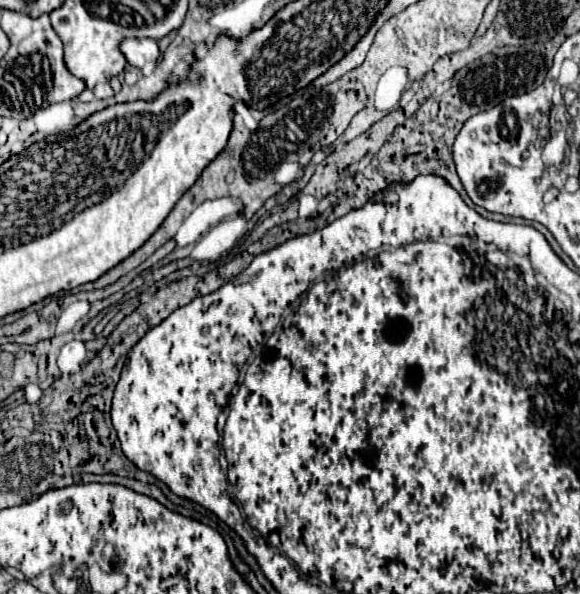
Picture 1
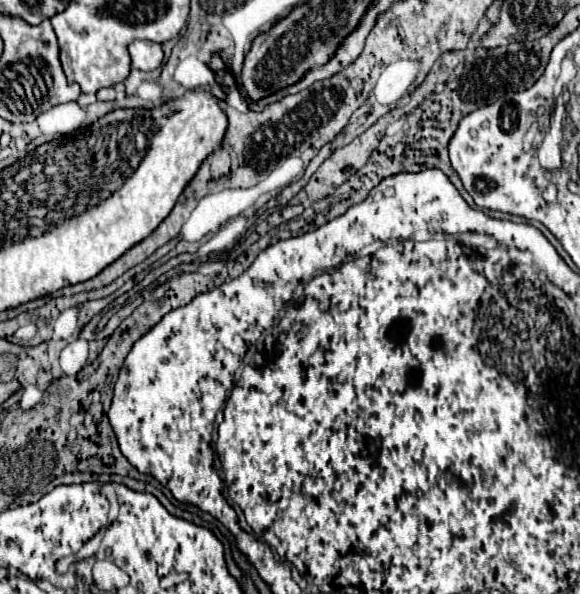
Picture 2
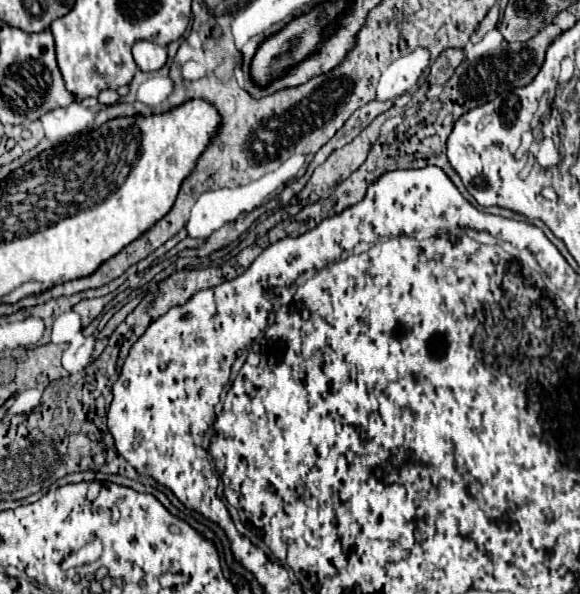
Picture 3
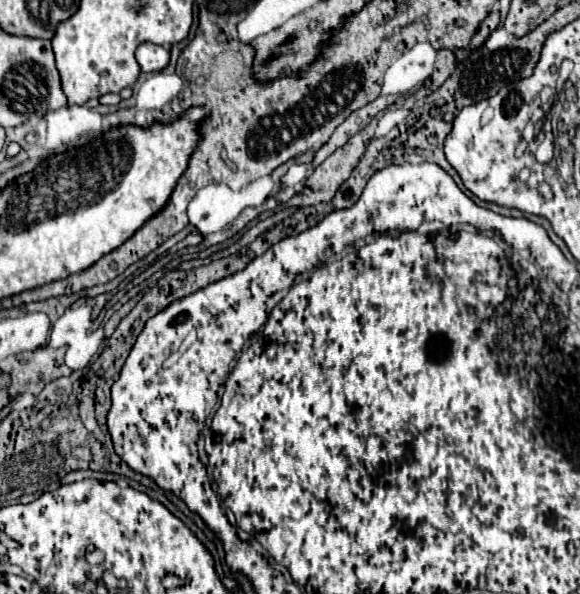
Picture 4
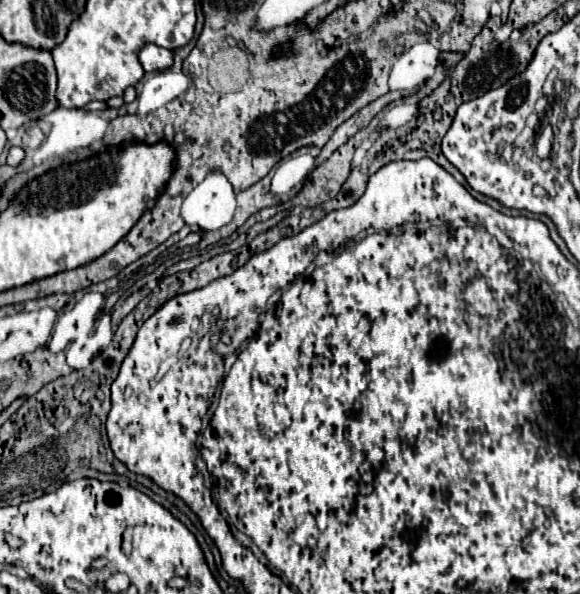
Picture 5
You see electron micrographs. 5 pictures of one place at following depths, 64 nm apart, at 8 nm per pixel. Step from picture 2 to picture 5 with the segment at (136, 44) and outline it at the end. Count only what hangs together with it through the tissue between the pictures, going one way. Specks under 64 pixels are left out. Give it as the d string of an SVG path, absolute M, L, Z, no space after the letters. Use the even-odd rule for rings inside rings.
M146 44L140 54L140 64L146 72L160 72L172 66L172 52L168 48L160 48L156 44Z

